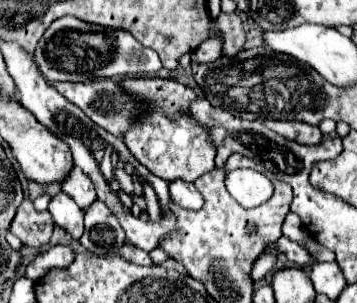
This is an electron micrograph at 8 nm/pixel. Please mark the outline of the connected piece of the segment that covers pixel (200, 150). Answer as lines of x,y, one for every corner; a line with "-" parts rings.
127,78
121,84
131,92
141,94
141,98
145,96
145,100
151,104
151,112
123,136
123,142
143,166
167,182
175,178
193,182
215,168
215,148
207,138
207,130
187,114
189,102
195,98
191,88
167,78

